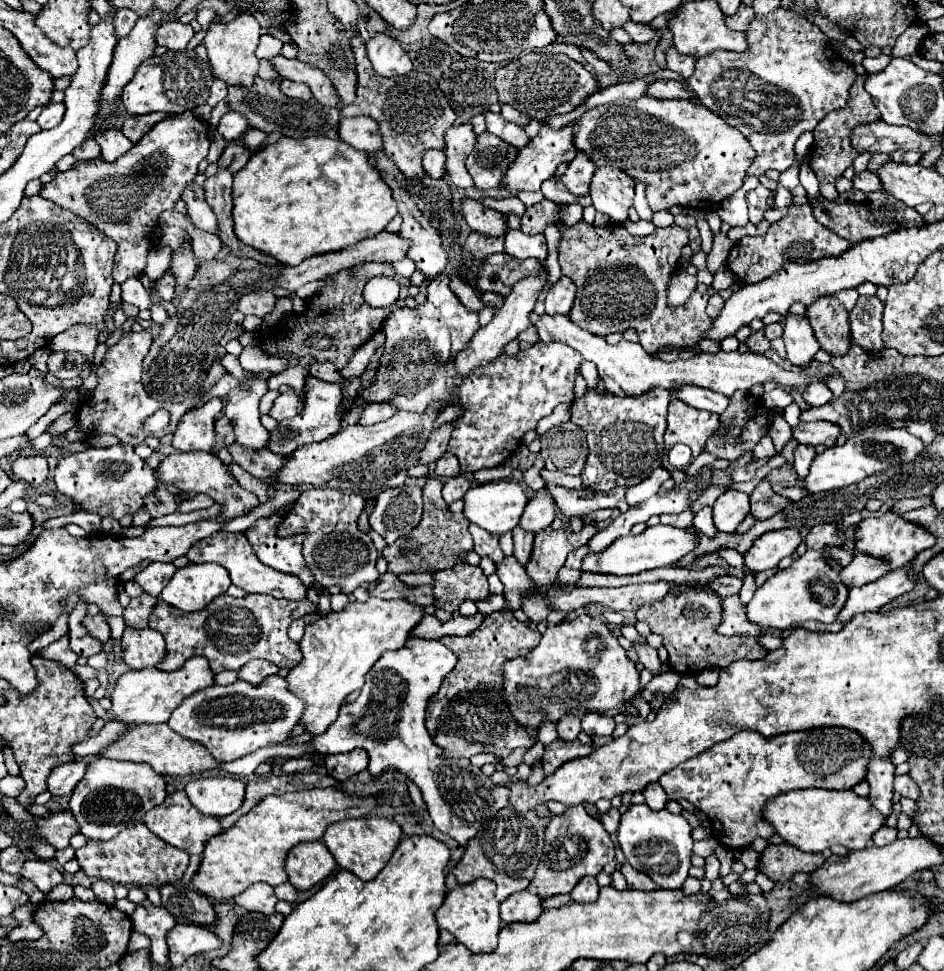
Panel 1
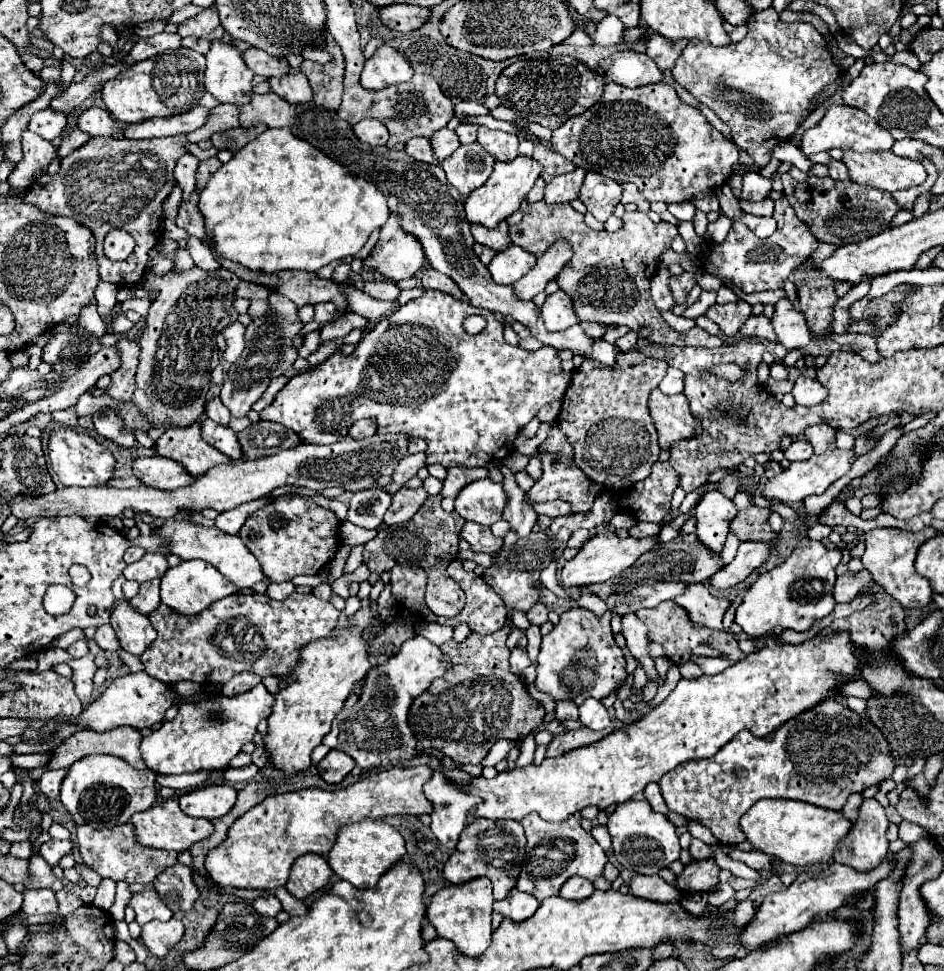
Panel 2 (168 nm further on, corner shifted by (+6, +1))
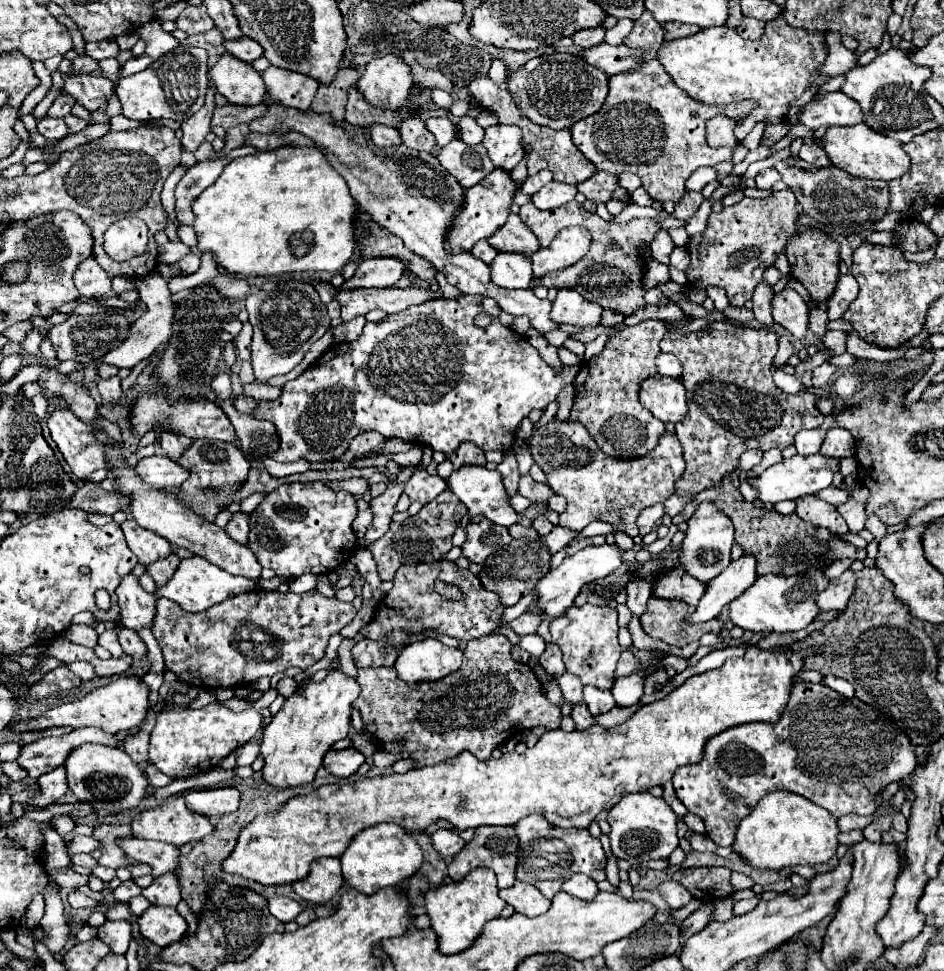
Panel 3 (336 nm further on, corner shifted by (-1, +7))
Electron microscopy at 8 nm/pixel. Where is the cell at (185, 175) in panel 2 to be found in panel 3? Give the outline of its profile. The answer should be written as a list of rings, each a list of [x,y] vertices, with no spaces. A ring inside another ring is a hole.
[[[208,88],[206,92],[206,102],[202,106],[202,110],[198,110],[196,114],[192,114],[184,124],[182,124],[182,132],[184,132],[184,138],[182,138],[182,146],[186,152],[194,154],[200,144],[204,142],[206,134],[210,132],[210,116],[212,116],[212,110],[214,110],[214,94],[216,90]]]

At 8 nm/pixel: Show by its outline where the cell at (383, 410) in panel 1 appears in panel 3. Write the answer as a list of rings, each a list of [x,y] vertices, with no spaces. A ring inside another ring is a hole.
[[[368,430],[368,432],[362,432],[360,436],[356,436],[356,438],[350,442],[350,452],[354,452],[354,456],[370,456],[370,454],[376,452],[382,444],[384,444],[384,438],[378,436],[378,432]]]

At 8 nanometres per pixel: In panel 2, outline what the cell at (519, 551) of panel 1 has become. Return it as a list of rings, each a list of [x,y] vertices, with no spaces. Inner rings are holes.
[[[501,466],[501,472],[505,476],[503,480],[503,490],[507,492],[507,506],[503,510],[503,518],[511,524],[511,528],[517,532],[519,538],[527,536],[531,532],[531,528],[535,526],[537,514],[535,510],[527,504],[525,500],[525,492],[517,486],[513,472],[507,466]]]

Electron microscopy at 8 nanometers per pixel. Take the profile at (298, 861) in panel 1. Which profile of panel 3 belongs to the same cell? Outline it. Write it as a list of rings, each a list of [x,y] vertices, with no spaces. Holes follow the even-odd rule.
[[[318,858],[310,864],[310,874],[302,880],[296,880],[292,888],[300,898],[312,904],[324,904],[336,896],[342,882],[344,878],[340,872],[340,860]]]

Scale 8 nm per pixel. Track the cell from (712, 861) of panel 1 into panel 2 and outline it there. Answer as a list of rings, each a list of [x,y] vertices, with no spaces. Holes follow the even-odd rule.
[[[713,858],[693,862],[677,876],[677,888],[681,892],[699,892],[705,894],[719,884],[719,866]]]

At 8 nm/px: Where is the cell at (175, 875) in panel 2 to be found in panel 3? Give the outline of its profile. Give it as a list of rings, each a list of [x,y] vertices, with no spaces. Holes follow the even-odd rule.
[[[122,840],[122,850],[138,862],[146,862],[152,866],[152,876],[158,878],[166,872],[178,876],[180,866],[180,850],[166,842],[146,842],[146,840]]]

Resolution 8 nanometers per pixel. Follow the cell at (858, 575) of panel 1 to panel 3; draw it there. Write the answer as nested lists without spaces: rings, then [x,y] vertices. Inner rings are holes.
[[[846,570],[840,578],[832,580],[826,592],[818,596],[818,606],[822,610],[844,610],[848,600],[852,598],[856,588],[856,574],[854,570]]]

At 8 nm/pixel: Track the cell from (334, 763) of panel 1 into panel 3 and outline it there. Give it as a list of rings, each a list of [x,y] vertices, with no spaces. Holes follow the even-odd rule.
[[[352,746],[346,750],[328,750],[324,756],[324,768],[336,778],[350,778],[364,764],[364,760],[364,754]]]

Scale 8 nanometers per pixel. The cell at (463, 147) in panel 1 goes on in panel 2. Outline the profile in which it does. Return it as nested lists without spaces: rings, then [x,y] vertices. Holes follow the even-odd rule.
[[[443,128],[443,130],[437,130],[431,136],[431,146],[433,146],[433,152],[435,152],[437,160],[443,160],[443,158],[451,156],[459,148],[459,138],[457,138],[457,134],[453,130]]]

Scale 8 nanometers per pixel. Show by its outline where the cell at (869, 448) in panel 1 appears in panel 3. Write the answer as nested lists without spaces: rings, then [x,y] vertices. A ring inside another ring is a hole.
[[[810,454],[810,456],[792,456],[788,460],[782,460],[770,468],[766,468],[756,480],[752,480],[752,484],[758,488],[760,492],[760,500],[766,504],[774,504],[778,500],[794,500],[798,496],[804,494],[814,494],[822,488],[828,488],[832,484],[834,474],[840,470],[840,458],[828,458],[818,454]]]

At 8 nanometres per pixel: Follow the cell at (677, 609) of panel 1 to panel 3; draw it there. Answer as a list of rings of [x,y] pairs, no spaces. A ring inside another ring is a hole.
[[[650,598],[646,614],[642,614],[642,628],[652,638],[664,640],[674,646],[686,646],[692,640],[698,640],[704,634],[704,624],[688,624],[686,616],[692,614],[690,608],[682,600],[666,600],[666,598]]]

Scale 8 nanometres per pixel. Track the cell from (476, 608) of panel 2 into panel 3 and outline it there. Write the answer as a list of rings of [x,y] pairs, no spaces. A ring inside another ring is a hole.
[[[442,560],[436,564],[418,564],[418,566],[404,564],[398,568],[398,572],[394,576],[394,588],[386,594],[384,608],[380,602],[376,618],[368,626],[364,626],[360,632],[366,638],[376,640],[378,634],[386,634],[388,630],[394,630],[394,628],[400,628],[406,632],[422,632],[422,630],[430,628],[430,630],[448,634],[456,640],[468,642],[472,638],[480,638],[480,636],[486,636],[486,634],[492,634],[494,630],[498,630],[502,626],[502,622],[500,622],[502,612],[504,612],[504,606],[498,600],[498,592],[486,590],[476,574],[472,574],[466,568],[458,568],[456,562]],[[436,578],[460,586],[464,590],[466,598],[462,602],[444,602],[446,610],[434,610],[434,580]]]

